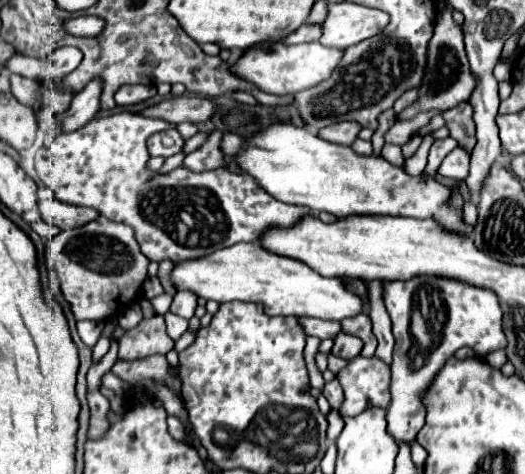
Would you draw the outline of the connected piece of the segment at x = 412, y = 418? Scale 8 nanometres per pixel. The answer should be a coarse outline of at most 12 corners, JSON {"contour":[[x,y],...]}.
{"contour":[[385,283],[393,321],[387,431],[411,441],[423,391],[461,347],[505,349],[487,289]]}

